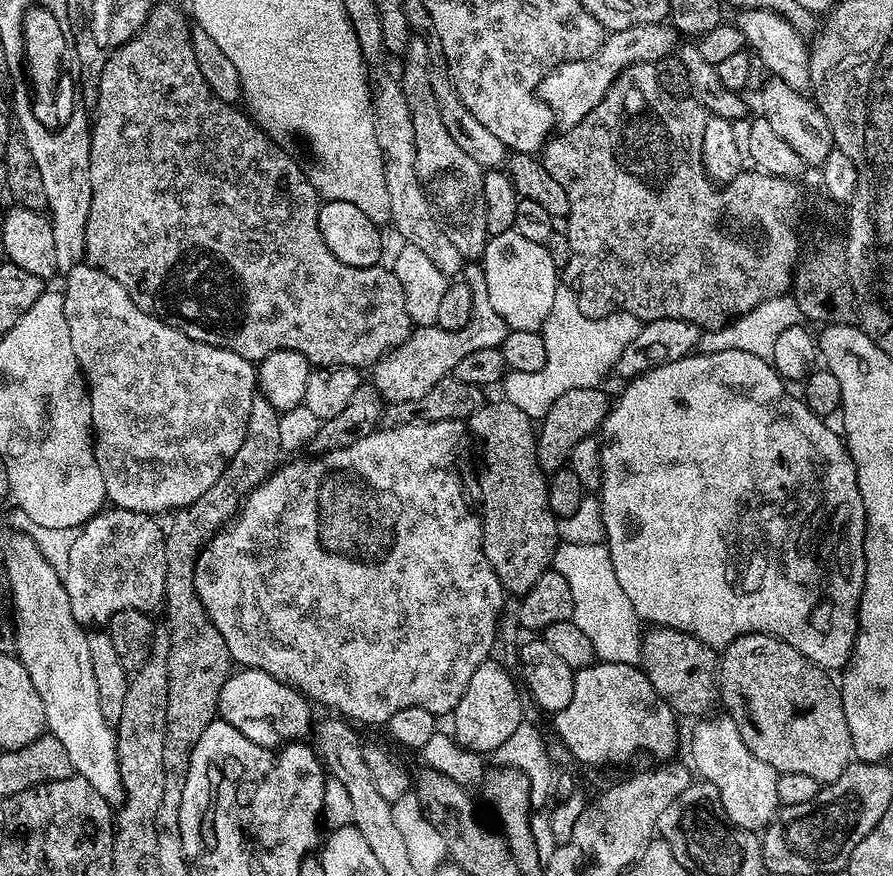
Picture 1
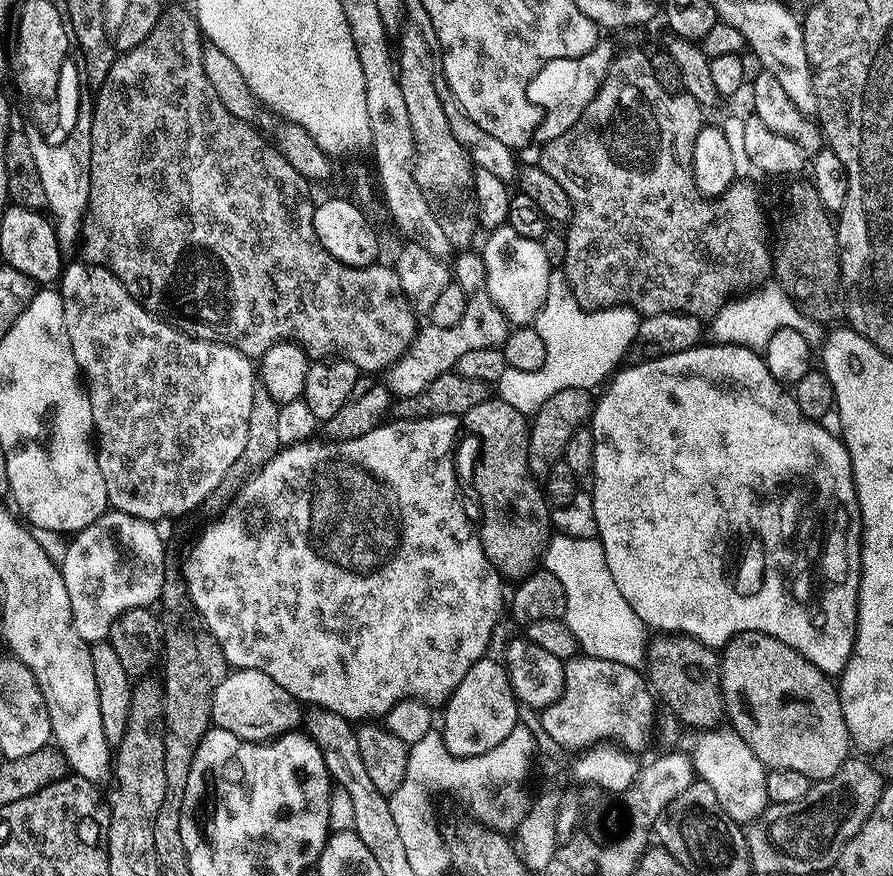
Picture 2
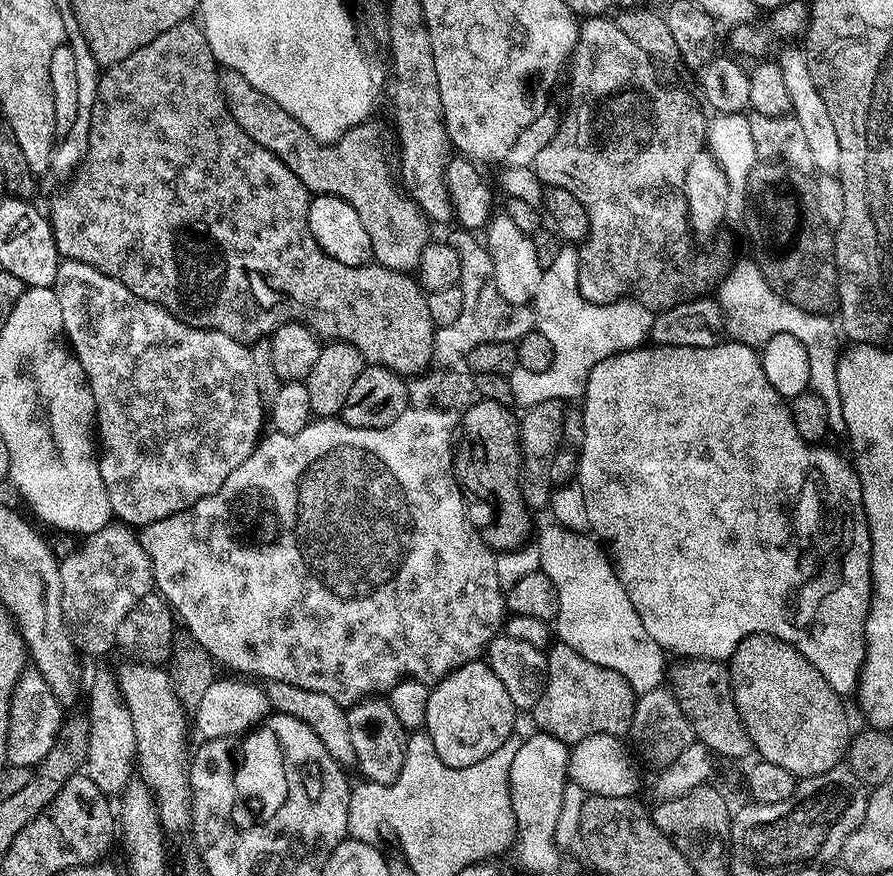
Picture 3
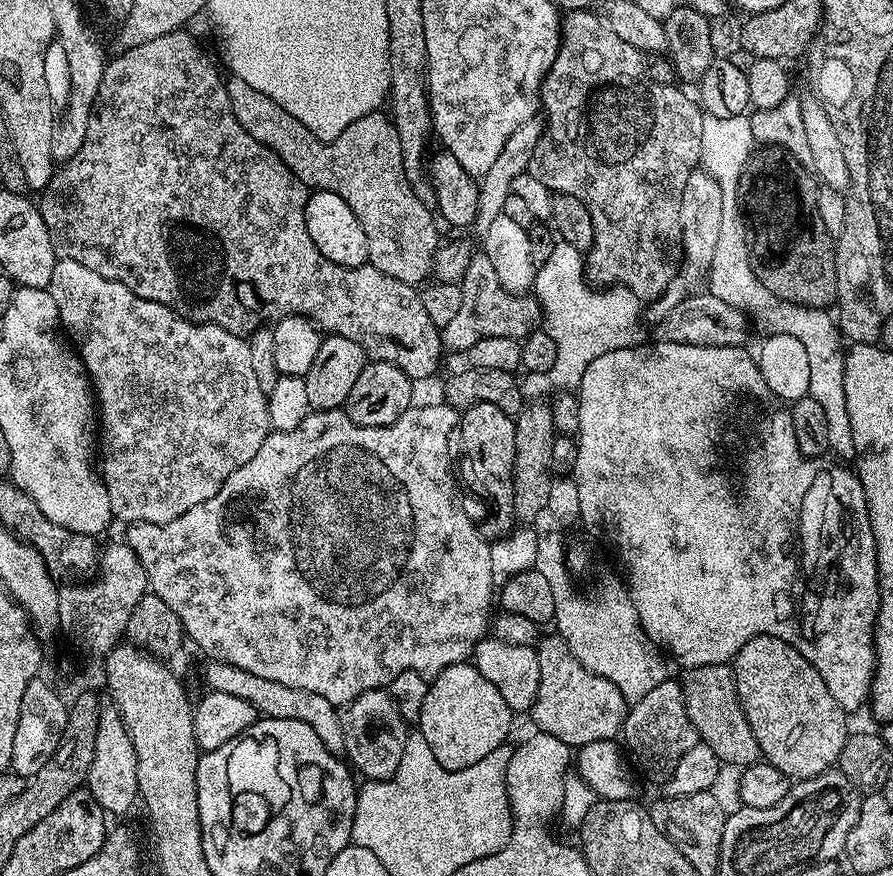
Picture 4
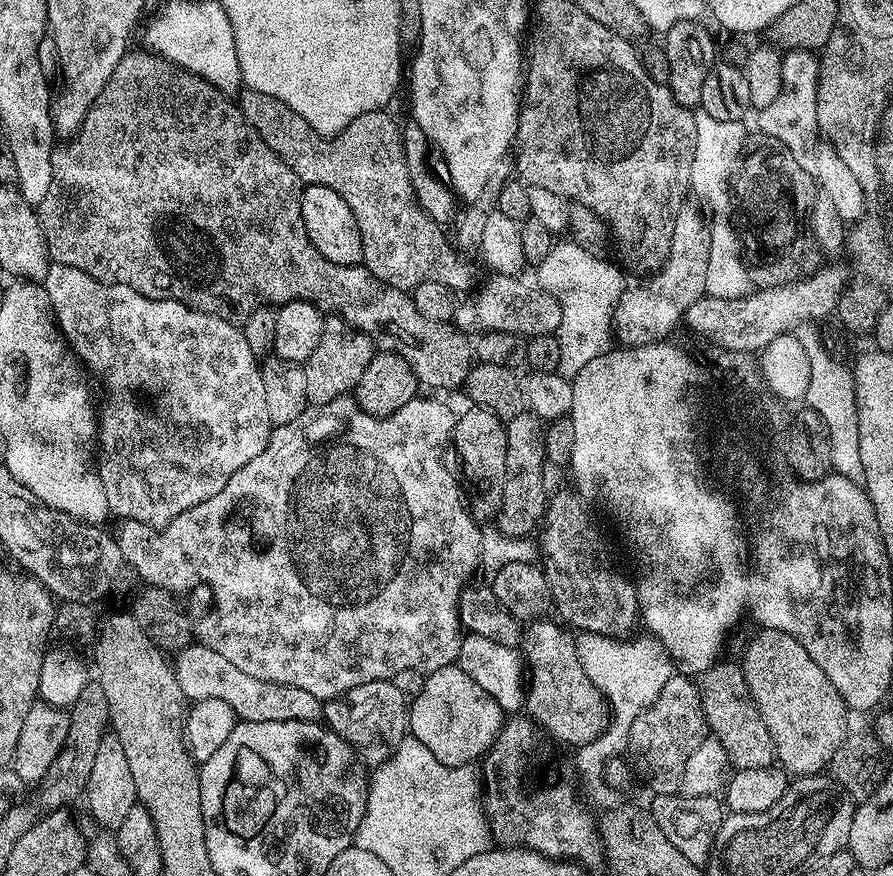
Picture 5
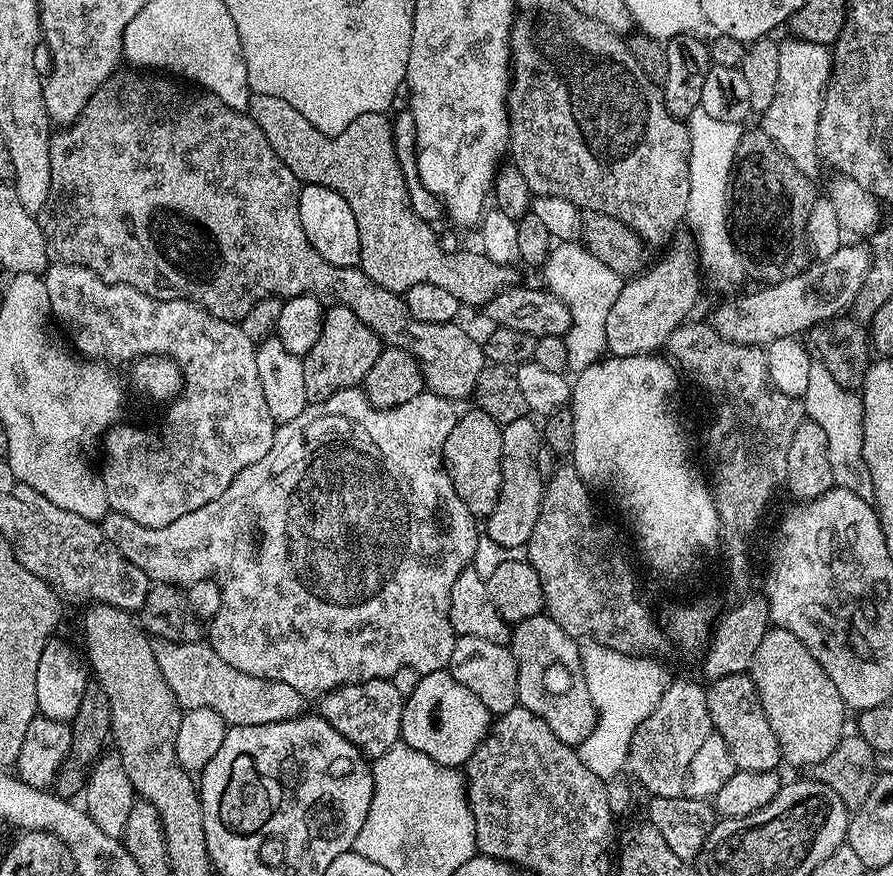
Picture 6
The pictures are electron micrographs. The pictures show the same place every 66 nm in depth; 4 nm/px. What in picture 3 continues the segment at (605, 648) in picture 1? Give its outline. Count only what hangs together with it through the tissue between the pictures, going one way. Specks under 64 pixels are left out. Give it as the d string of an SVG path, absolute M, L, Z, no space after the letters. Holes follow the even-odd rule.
M547 523L536 530L537 567L558 590L559 614L554 621L557 639L587 661L622 674L637 694L661 687L666 680L666 654L642 625L629 595L615 576L604 546L591 535Z

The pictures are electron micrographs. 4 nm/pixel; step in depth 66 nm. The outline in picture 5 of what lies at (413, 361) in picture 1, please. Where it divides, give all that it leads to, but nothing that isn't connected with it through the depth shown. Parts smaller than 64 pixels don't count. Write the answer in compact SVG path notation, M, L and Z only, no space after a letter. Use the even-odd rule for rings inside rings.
M492 274L489 277L480 289L477 287L471 293L472 300L466 301L465 304L463 301L462 310L457 311L454 320L461 329L472 334L505 332L506 334L518 334L525 338L551 336L559 330L562 308L545 288L532 282L523 284L523 279L515 276Z

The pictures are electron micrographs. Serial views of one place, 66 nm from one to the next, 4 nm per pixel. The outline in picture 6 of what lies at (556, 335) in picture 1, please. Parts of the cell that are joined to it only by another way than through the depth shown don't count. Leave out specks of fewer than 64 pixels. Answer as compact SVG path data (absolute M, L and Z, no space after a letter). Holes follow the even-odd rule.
M580 242L557 243L548 255L548 261L542 265L542 272L547 291L553 292L570 310L572 321L563 338L568 368L578 374L605 355L608 346L606 318L610 314L610 306L614 306L614 298L618 298L622 278L610 270L606 262L598 262L598 258L594 258L594 254L590 254Z

